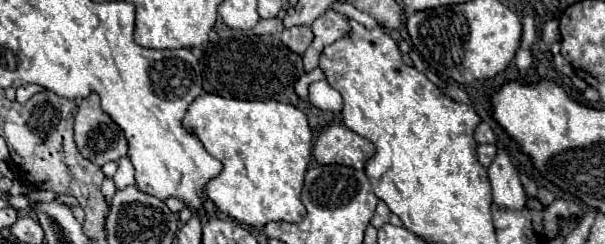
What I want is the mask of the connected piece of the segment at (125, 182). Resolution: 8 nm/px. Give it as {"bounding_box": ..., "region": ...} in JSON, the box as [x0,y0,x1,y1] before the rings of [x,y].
{"bounding_box":[113,157,135,189],"region":[[[123,157],[123,159],[119,161],[119,169],[117,169],[115,177],[113,177],[115,187],[117,187],[117,189],[123,189],[123,187],[129,187],[129,185],[135,185],[133,173],[135,173],[135,171],[133,171],[131,161],[129,161],[127,157]]]}

